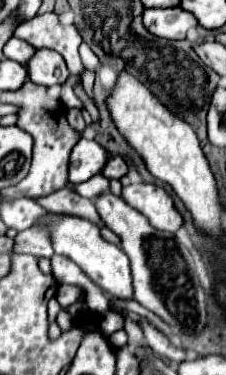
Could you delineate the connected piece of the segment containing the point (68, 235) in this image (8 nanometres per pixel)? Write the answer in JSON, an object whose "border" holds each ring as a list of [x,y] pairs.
{"border":[[[47,212],[41,216],[33,226],[45,228],[49,232],[51,244],[55,254],[71,258],[101,290],[107,294],[113,294],[115,298],[131,298],[133,286],[131,286],[131,272],[129,272],[129,258],[123,254],[121,248],[109,244],[97,230],[97,226],[85,218],[73,218],[67,214],[55,214]]]}

